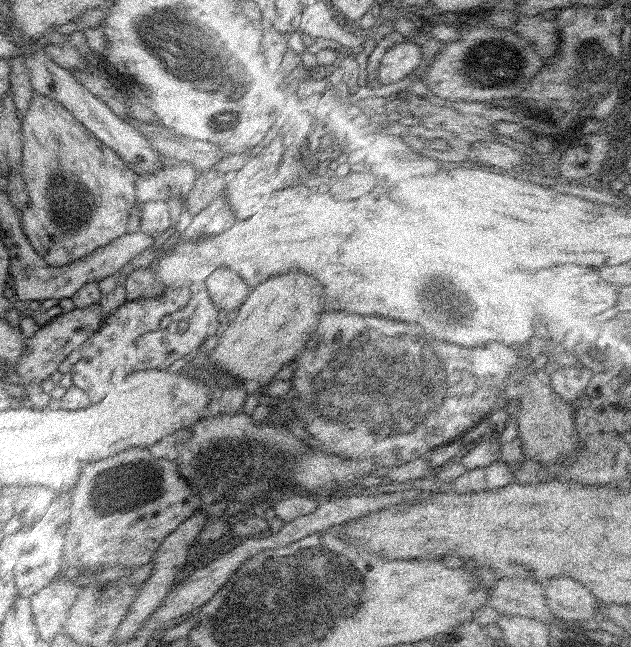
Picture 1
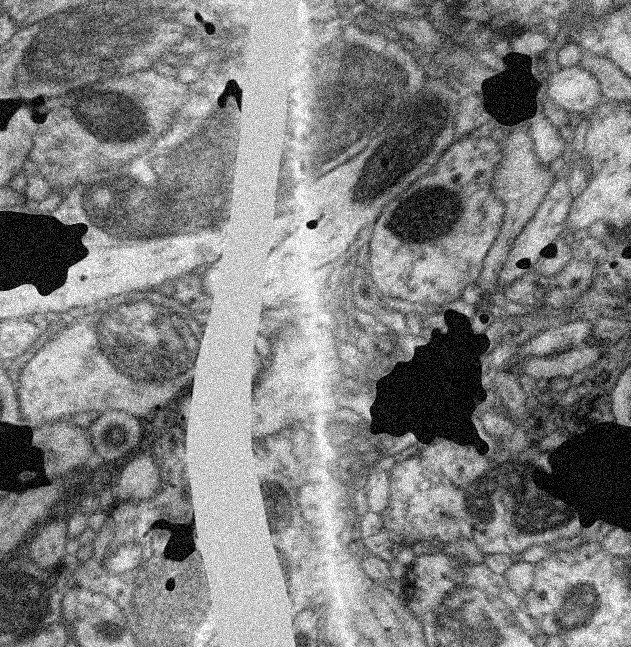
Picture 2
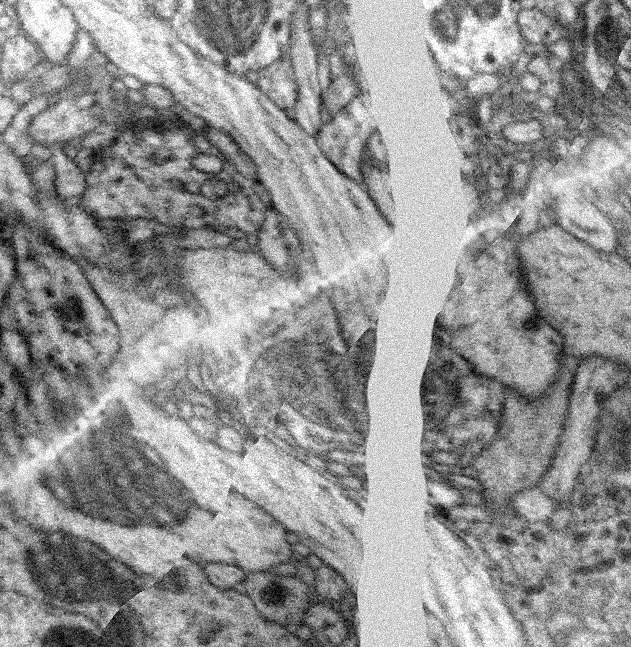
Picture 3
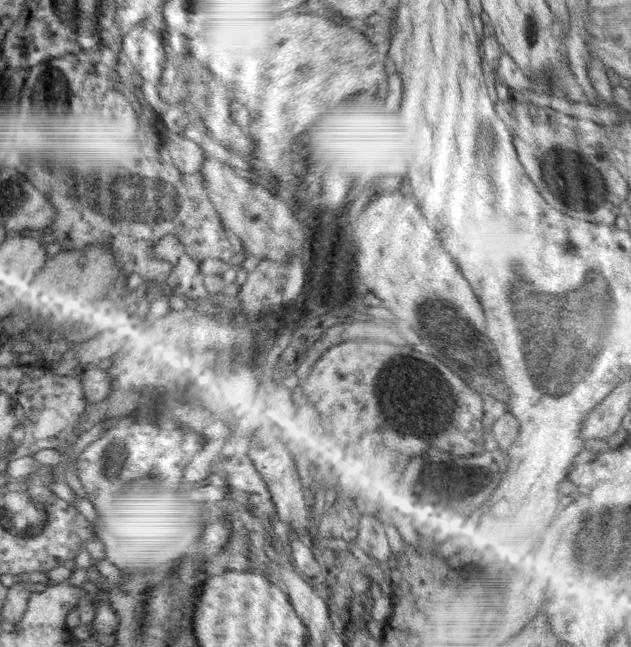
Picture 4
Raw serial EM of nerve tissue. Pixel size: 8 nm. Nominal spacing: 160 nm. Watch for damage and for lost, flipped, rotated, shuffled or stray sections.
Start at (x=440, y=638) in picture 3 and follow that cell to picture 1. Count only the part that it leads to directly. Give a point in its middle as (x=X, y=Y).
(x=569, y=600)

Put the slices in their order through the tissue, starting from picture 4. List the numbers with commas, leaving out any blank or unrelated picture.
4, 2, 1, 3

